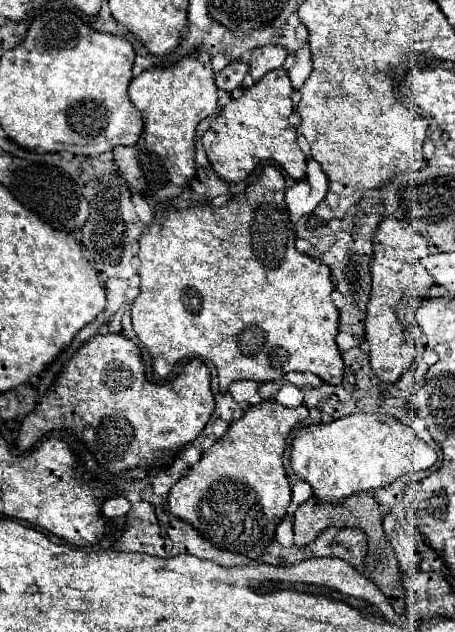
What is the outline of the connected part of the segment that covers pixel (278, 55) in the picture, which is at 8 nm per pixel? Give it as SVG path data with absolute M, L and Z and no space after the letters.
M264 45L252 51L250 57L250 75L254 81L258 81L262 75L266 75L272 69L282 67L284 59L286 59L286 49L280 45Z

